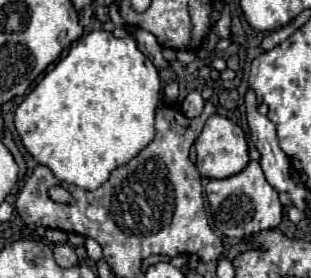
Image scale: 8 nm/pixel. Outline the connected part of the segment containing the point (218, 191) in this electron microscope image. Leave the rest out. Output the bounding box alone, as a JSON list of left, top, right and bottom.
[206,160,282,238]

